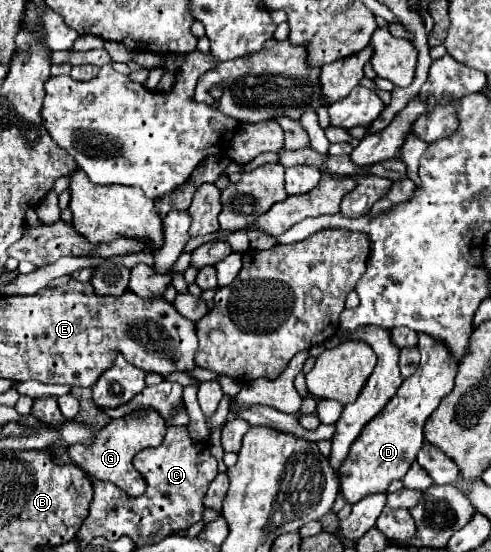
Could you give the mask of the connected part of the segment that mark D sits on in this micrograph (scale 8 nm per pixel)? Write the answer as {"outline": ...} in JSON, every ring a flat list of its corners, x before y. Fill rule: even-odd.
{"outline":[[419,334,421,362,413,376,409,376,389,404,363,428,361,436,351,446,349,458,343,462,339,470,341,492,345,494,347,502,355,504,367,494,387,492,391,480,399,480,407,474,411,464,415,462,419,448,423,446,423,426,433,410,439,406,441,398,447,396,453,388,453,380,457,374,457,364,451,360,451,352,439,344,439,340,431,340,431,336]]}

